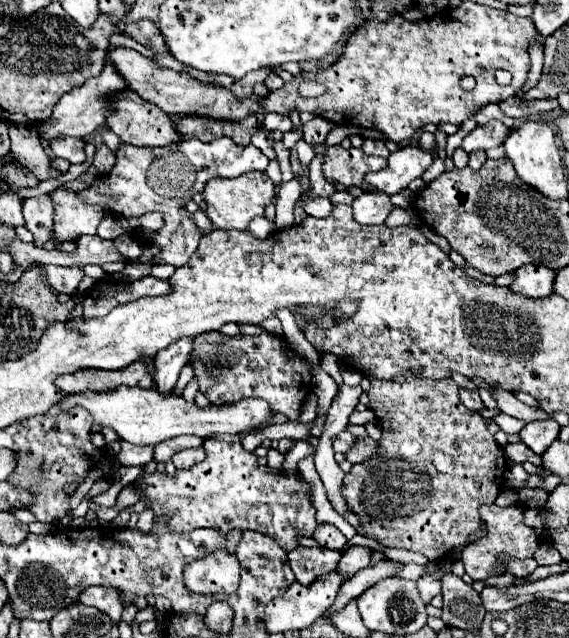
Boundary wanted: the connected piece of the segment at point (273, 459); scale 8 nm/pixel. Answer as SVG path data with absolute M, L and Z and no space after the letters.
M270 448L270 452L268 452L268 464L266 464L268 470L270 472L278 472L282 468L282 462L284 462L284 456L278 450Z

